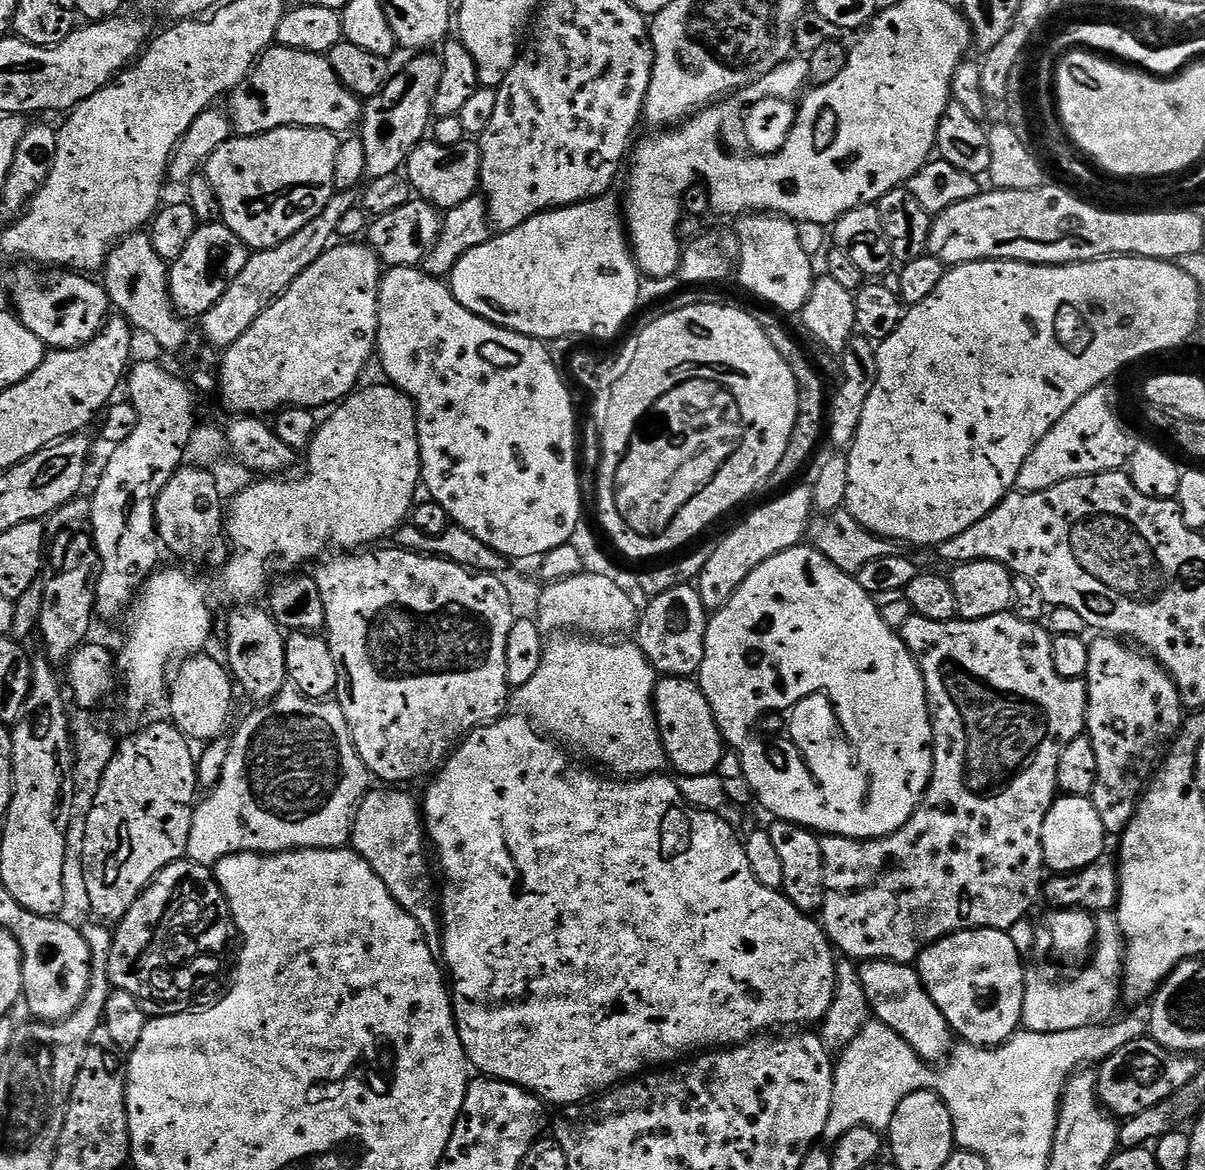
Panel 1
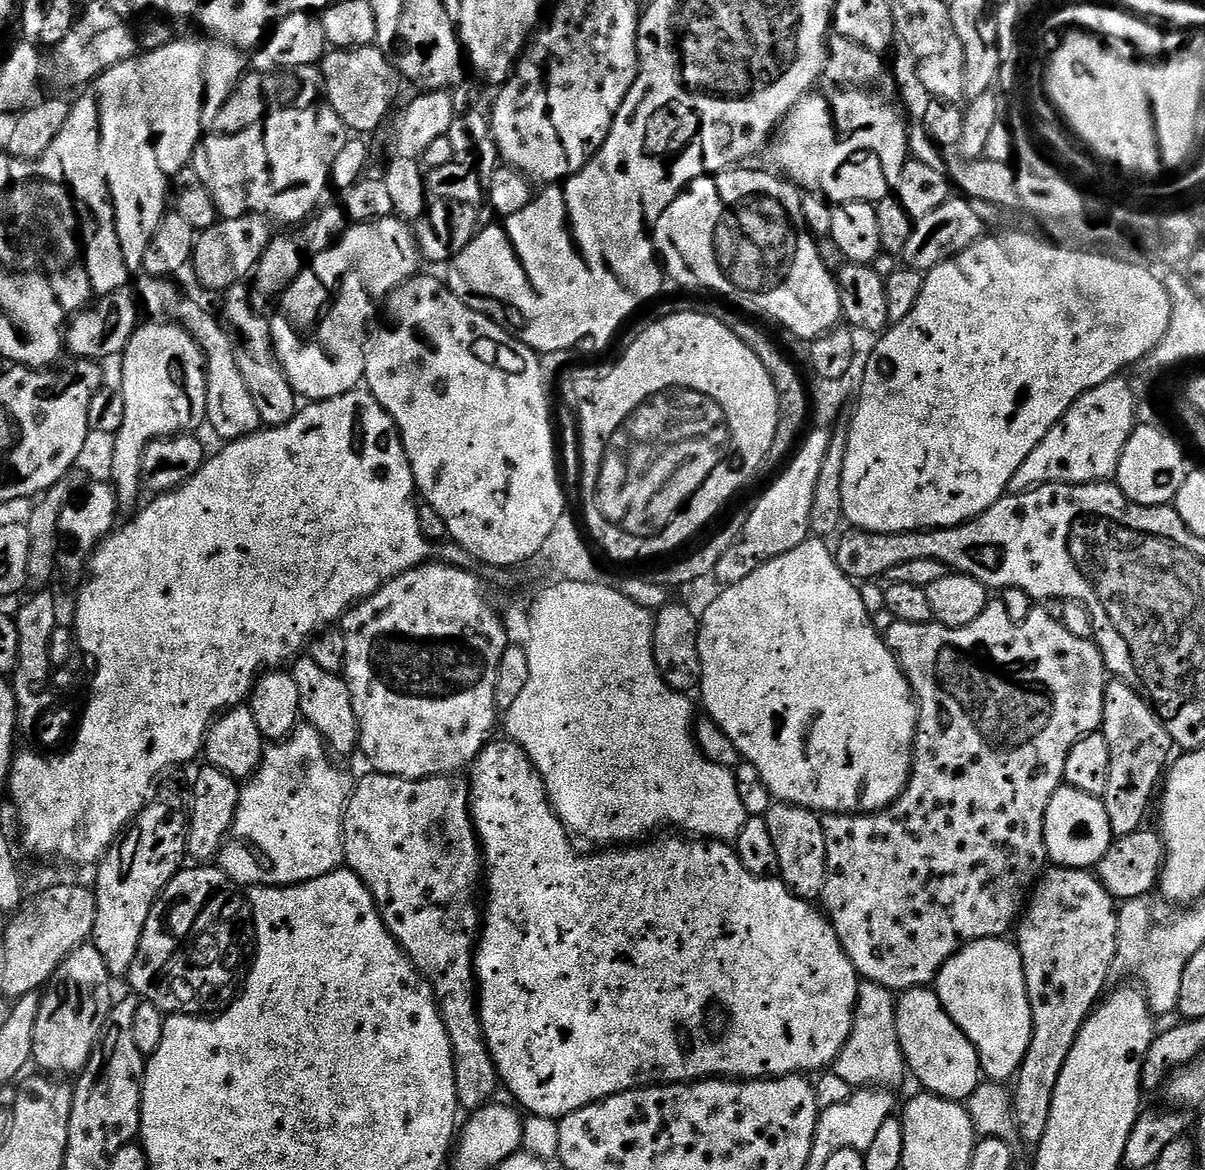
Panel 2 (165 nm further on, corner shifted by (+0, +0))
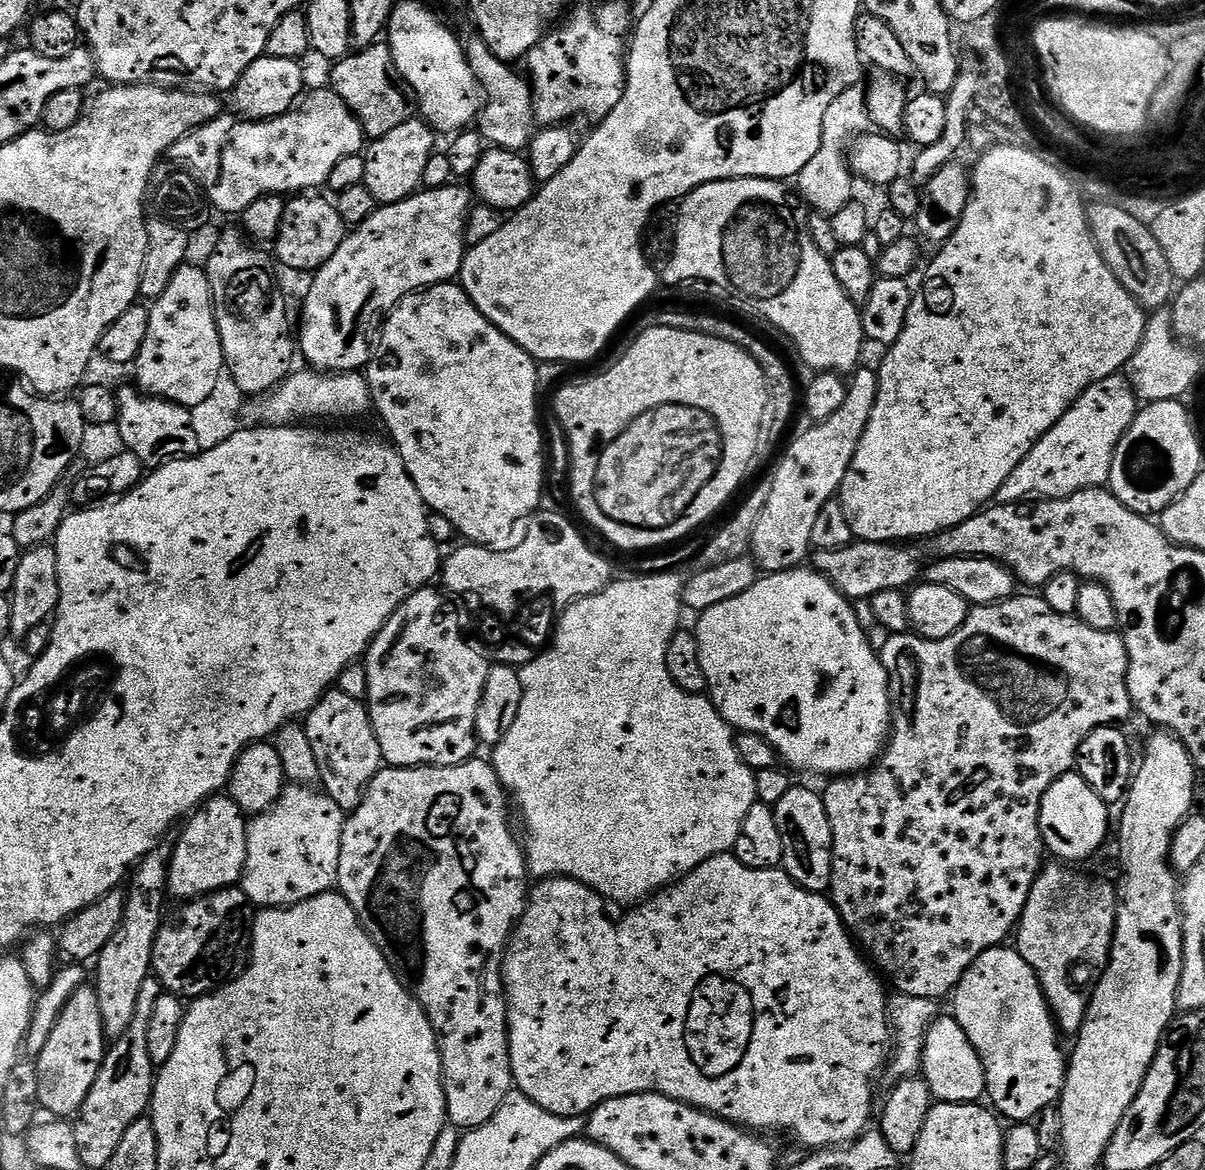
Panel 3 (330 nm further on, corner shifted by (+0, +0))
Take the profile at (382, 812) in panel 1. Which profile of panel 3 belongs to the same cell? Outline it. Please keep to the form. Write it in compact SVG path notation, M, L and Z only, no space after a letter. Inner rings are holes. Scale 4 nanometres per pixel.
M473 758L467 760L465 764L455 764L445 768L381 767L379 774L365 788L360 805L354 811L347 813L342 830L342 850L338 858L336 879L338 891L358 914L366 934L370 934L378 950L382 950L386 962L390 962L394 974L404 984L409 994L420 1003L426 1018L430 1018L430 1026L436 1035L442 1062L448 1123L461 1130L477 1128L490 1122L490 1118L498 1114L498 1106L502 1106L506 1094L514 1091L508 1041L508 1000L504 996L504 954L508 951L508 942L516 925L528 910L530 895L530 883L528 884L530 873L526 852L521 841L520 844L516 841L516 836L508 825L509 797L491 763L487 759L480 759Z

